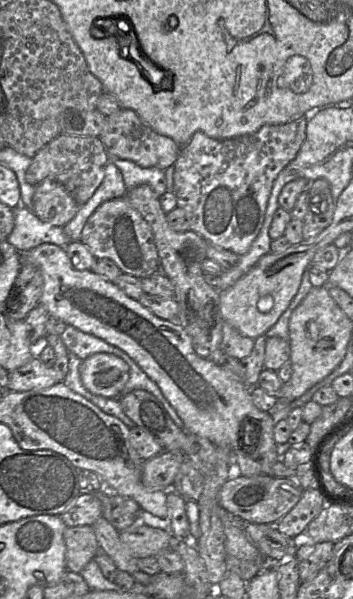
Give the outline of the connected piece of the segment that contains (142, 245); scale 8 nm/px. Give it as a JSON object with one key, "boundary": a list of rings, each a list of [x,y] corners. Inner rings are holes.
{"boundary":[[[125,196],[102,203],[86,222],[80,241],[97,259],[114,261],[123,273],[142,279],[161,272],[151,227]]]}

